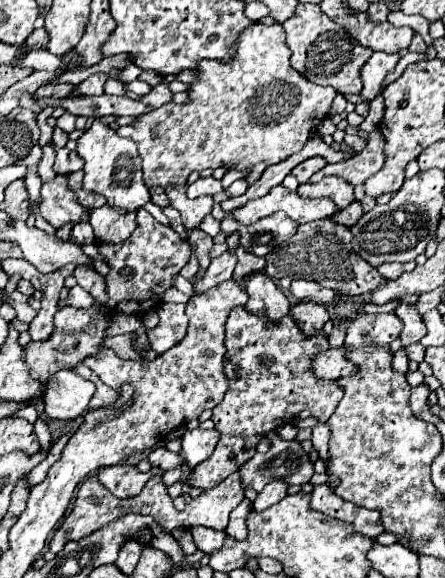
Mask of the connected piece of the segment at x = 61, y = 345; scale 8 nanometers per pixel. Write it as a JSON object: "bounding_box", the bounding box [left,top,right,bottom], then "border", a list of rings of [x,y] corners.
{"bounding_box":[26,303,110,381],"border":[[[98,303],[92,309],[74,309],[74,307],[62,307],[54,317],[54,333],[44,343],[28,343],[26,345],[26,361],[32,371],[32,377],[40,381],[48,381],[52,373],[64,369],[64,367],[76,367],[84,357],[94,355],[96,349],[102,345],[104,329],[110,325],[110,317],[98,311]]]}

